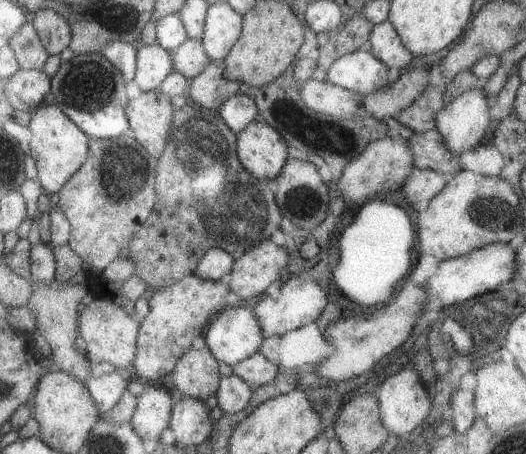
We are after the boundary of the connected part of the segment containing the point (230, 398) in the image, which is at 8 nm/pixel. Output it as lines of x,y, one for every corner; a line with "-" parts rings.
232,374
230,377
221,377
215,396
223,414
234,414
246,409
252,393
254,388
248,385
248,381

